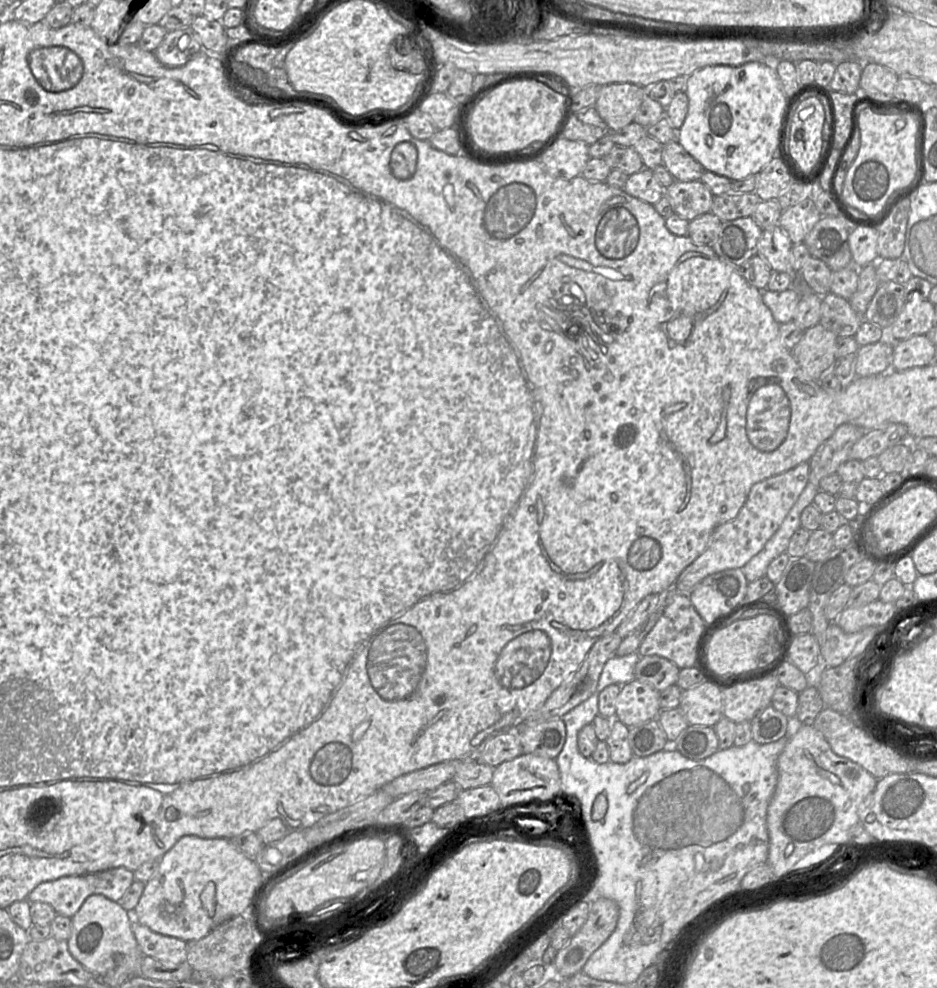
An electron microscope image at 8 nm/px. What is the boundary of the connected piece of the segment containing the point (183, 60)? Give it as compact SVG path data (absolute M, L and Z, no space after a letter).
M191 28L169 31L158 48L156 58L166 67L179 67L188 63L201 51L207 51L200 36Z

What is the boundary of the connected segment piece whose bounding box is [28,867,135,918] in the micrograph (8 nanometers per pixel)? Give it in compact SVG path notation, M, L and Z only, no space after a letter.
M124 867L85 875L64 876L54 881L39 884L29 894L28 901L30 903L44 902L50 904L57 915L71 918L79 911L84 901L91 895L99 894L115 902L120 901L134 880L133 871Z

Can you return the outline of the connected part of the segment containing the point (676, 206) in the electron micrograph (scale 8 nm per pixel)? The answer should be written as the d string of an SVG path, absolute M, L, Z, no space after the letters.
M675 181L665 189L675 214L691 221L711 211L714 195L701 181Z

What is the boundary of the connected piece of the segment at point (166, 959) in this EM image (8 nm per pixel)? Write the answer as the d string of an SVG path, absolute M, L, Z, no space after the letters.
M133 920L132 931L144 956L163 964L181 964L186 961L186 941L156 933L136 920Z

